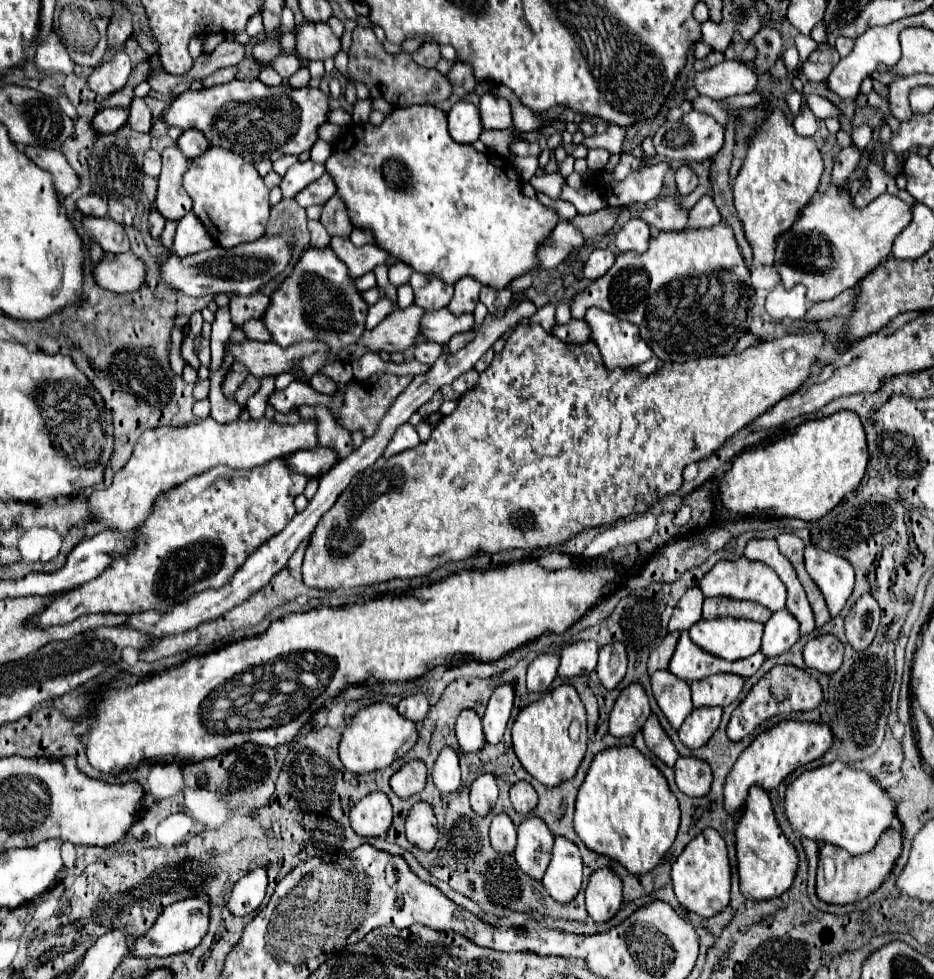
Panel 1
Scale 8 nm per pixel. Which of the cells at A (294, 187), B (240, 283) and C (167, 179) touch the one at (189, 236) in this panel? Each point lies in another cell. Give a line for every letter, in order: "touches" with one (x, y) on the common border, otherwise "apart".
A: apart
B: touches (191, 253)
C: touches (184, 215)

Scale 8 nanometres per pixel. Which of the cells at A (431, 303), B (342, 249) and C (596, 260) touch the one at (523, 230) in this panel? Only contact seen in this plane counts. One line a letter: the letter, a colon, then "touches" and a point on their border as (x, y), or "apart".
A: touches (434, 276)
B: touches (382, 248)
C: apart

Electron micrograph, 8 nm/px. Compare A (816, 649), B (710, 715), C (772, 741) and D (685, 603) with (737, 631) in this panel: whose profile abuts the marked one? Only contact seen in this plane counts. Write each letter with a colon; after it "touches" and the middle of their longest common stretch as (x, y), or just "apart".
A: apart
B: apart
C: apart
D: touches (694, 623)

